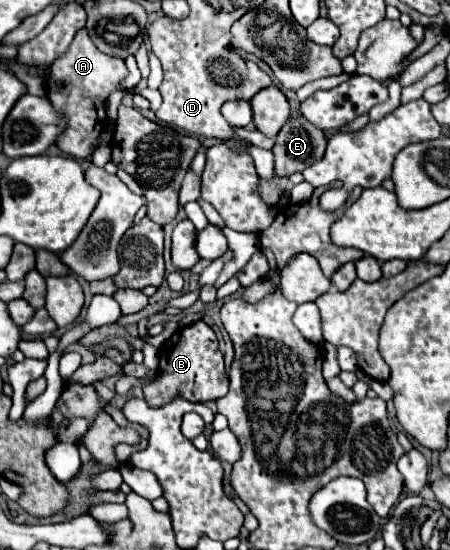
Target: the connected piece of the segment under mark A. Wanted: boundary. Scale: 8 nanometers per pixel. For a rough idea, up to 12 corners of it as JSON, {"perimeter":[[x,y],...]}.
{"perimeter":[[84,28],[54,60],[46,88],[68,128],[58,148],[92,156],[124,60]]}

